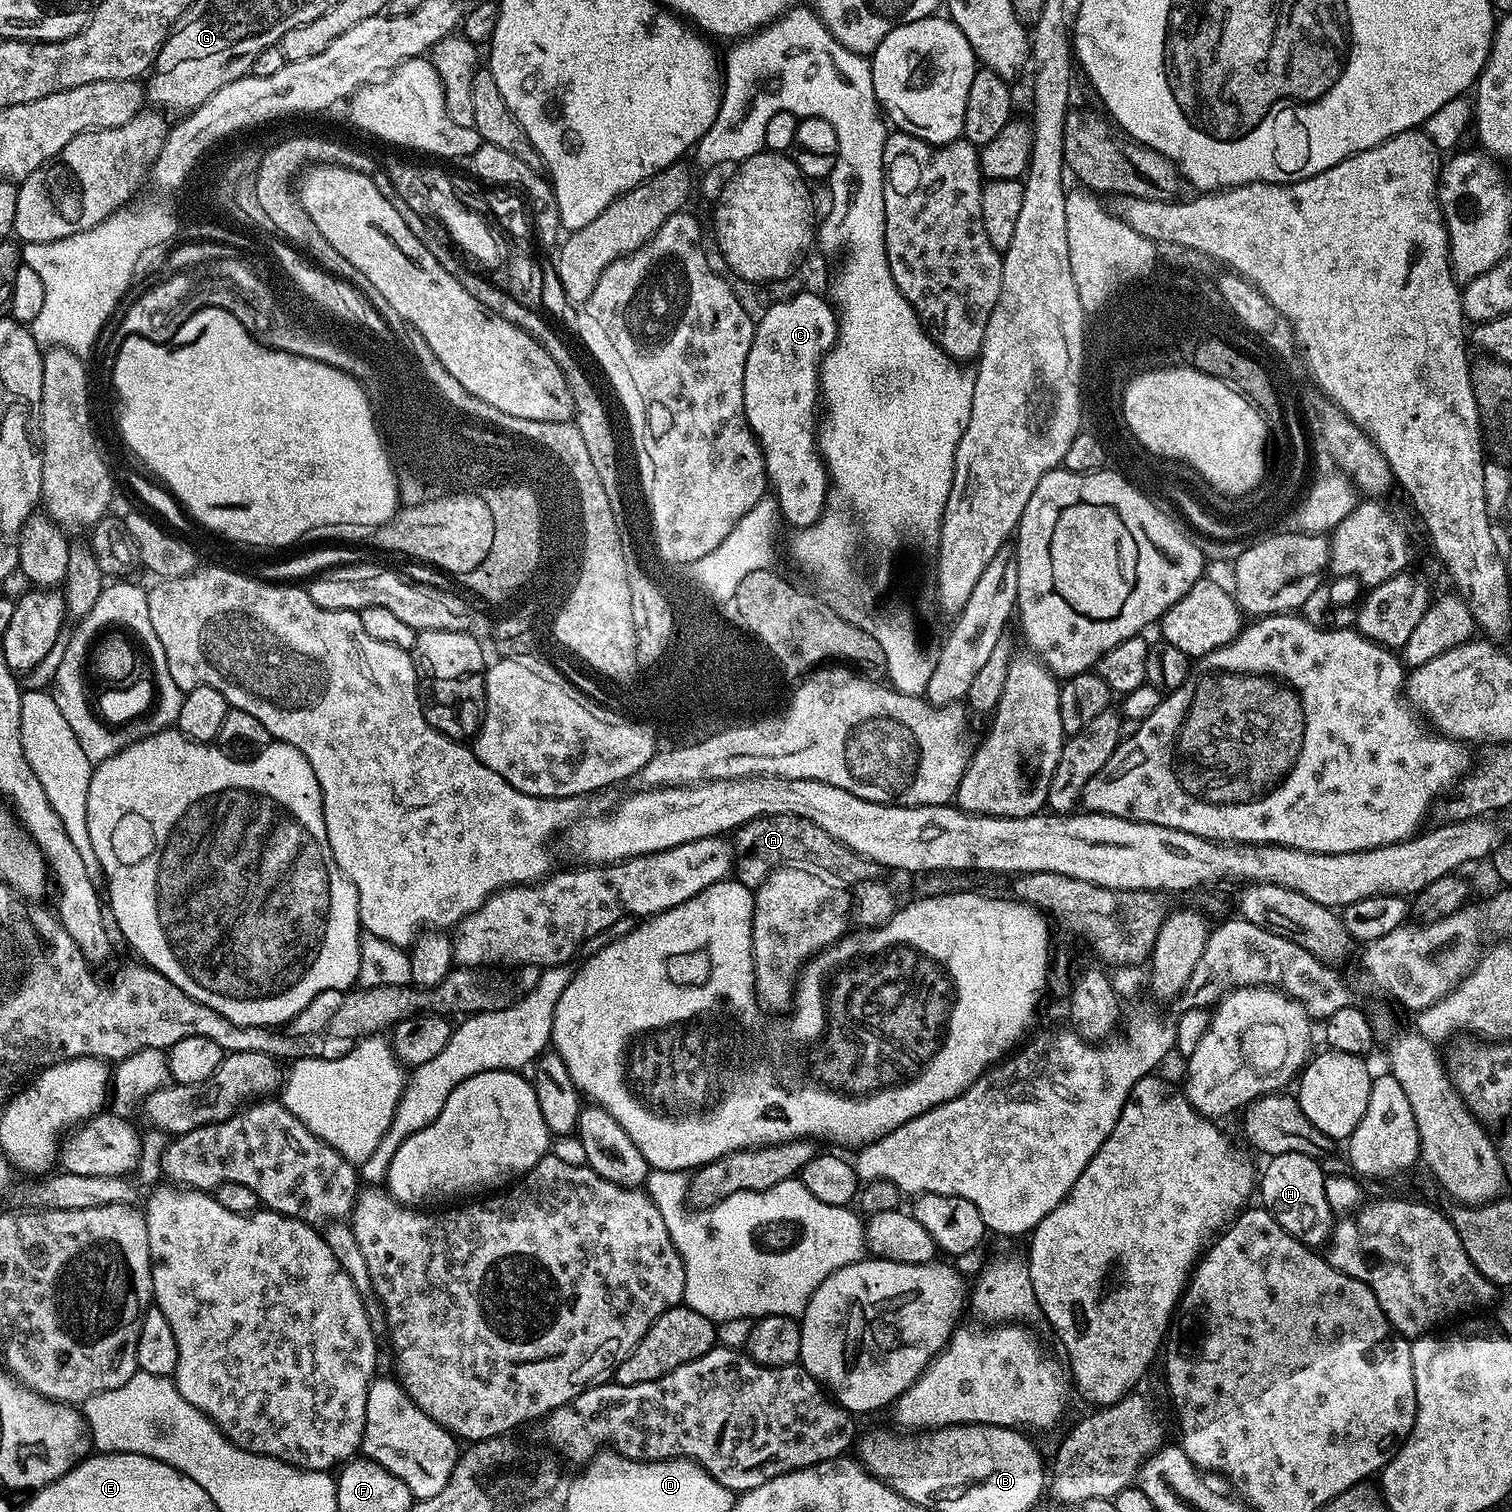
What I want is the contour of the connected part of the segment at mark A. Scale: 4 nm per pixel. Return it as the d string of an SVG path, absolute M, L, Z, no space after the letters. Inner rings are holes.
M759 816L739 829L738 836L741 840L734 844L737 852L734 876L753 890L760 888L771 872L789 866L819 870L844 886L877 879L882 872L879 864L865 860L842 842L830 838L822 826L814 826L814 822L801 816Z

